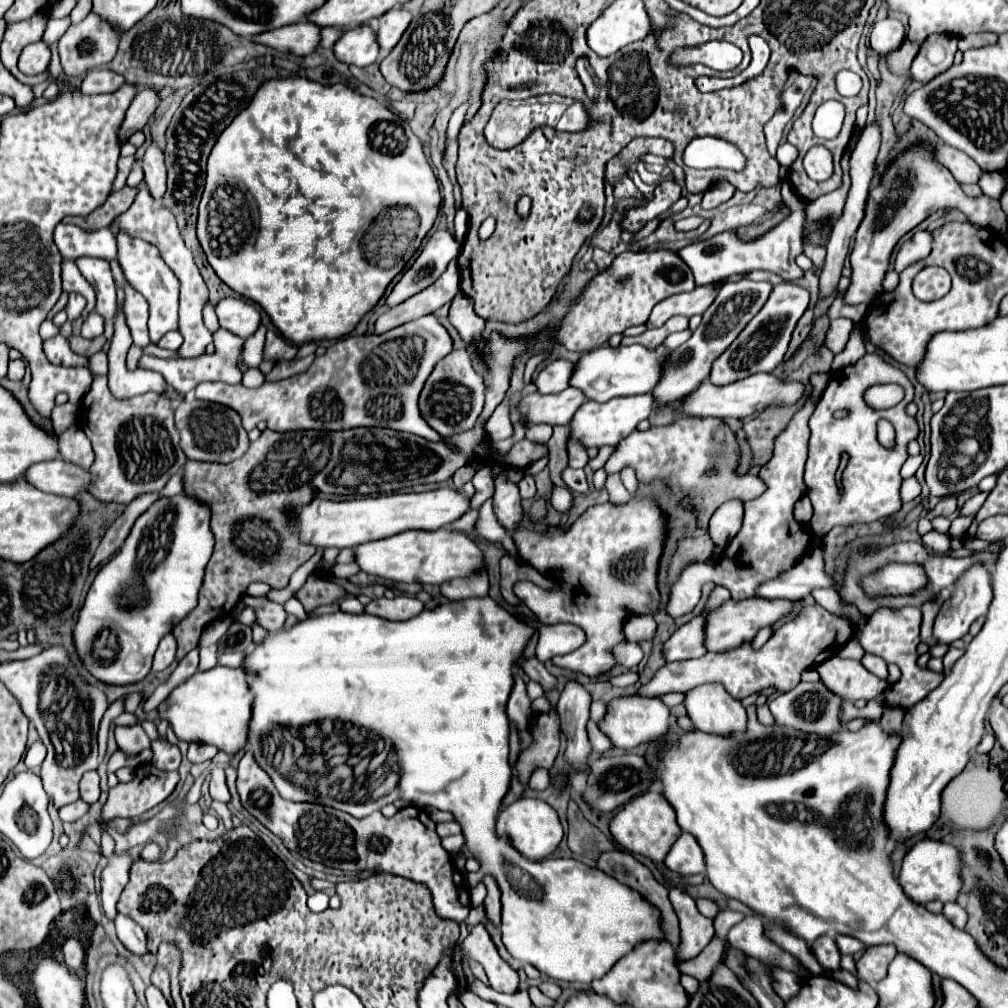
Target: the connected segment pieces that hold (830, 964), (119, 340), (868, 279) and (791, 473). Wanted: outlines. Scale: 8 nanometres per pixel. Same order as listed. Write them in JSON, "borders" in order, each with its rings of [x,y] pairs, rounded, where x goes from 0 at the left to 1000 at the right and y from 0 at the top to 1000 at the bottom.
{"borders":[[[[816,928],[813,932],[809,932],[805,936],[805,943],[807,947],[811,949],[813,957],[820,963],[830,963],[832,961],[832,951],[834,951],[834,945],[828,938],[828,932],[822,930],[822,928]]],[[[120,303],[114,316],[114,332],[110,336],[110,346],[106,350],[110,390],[116,396],[128,396],[134,392],[142,392],[146,388],[154,388],[154,390],[166,388],[166,378],[162,376],[162,372],[154,368],[144,368],[144,366],[128,368],[124,364],[124,352],[131,340],[130,330],[122,313],[122,303]]],[[[912,140],[898,150],[894,150],[878,168],[874,182],[864,188],[860,195],[860,209],[852,229],[848,231],[848,241],[844,247],[844,283],[838,291],[836,301],[864,301],[872,291],[876,291],[874,279],[882,265],[882,255],[890,239],[910,225],[916,217],[920,217],[930,207],[951,207],[959,213],[959,217],[975,227],[983,227],[985,231],[999,229],[999,213],[995,211],[989,197],[979,193],[959,195],[947,176],[928,158],[928,144],[924,140]]],[[[809,370],[803,374],[805,380],[805,396],[799,396],[799,400],[793,404],[793,408],[785,414],[783,422],[775,432],[769,436],[767,451],[765,455],[755,463],[753,473],[759,477],[761,487],[737,501],[739,505],[739,515],[737,523],[731,529],[731,533],[721,541],[717,551],[713,553],[713,559],[705,561],[684,561],[672,578],[666,582],[664,596],[662,596],[662,610],[666,612],[676,612],[682,610],[682,606],[688,606],[689,600],[693,598],[693,586],[695,580],[701,576],[707,576],[715,582],[721,582],[725,586],[725,592],[729,596],[741,594],[749,590],[749,584],[763,576],[769,574],[769,570],[775,570],[777,566],[783,566],[801,547],[803,537],[805,537],[805,525],[797,519],[791,519],[787,515],[787,501],[799,491],[799,479],[797,479],[797,463],[799,463],[799,451],[801,451],[801,438],[803,438],[803,414],[809,408],[814,390],[820,384],[822,370]]]]}

